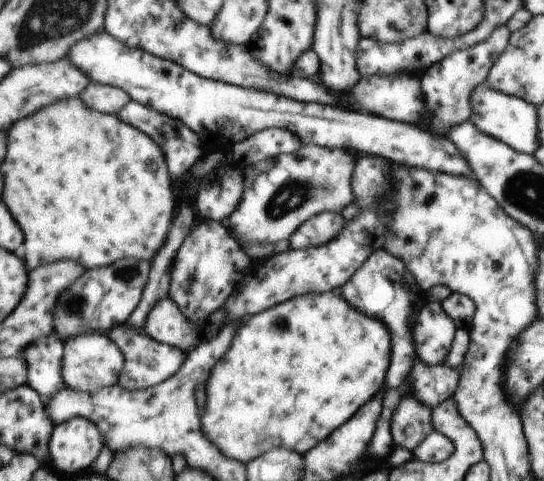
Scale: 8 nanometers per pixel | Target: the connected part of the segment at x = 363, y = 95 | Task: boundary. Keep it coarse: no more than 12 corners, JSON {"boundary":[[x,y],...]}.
{"boundary":[[363,77],[347,105],[419,123],[421,85],[411,77]]}

